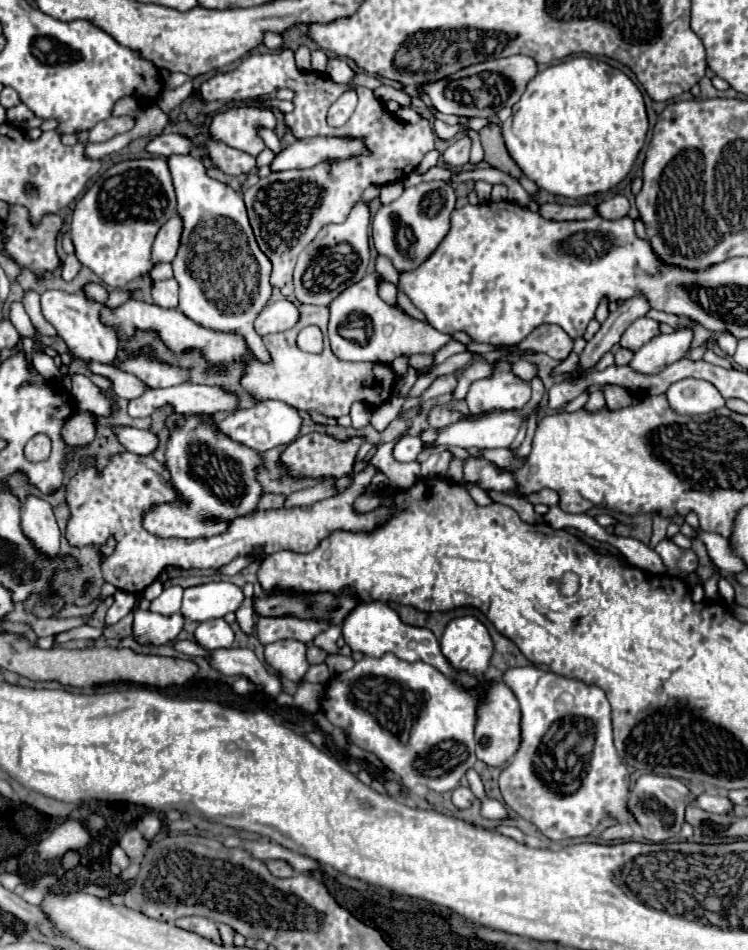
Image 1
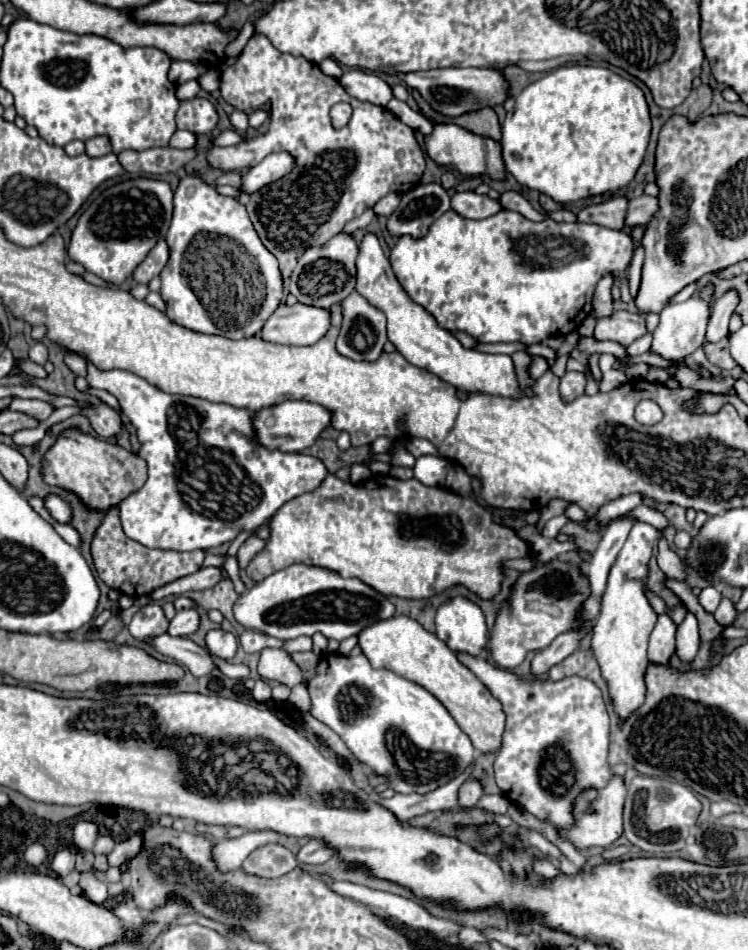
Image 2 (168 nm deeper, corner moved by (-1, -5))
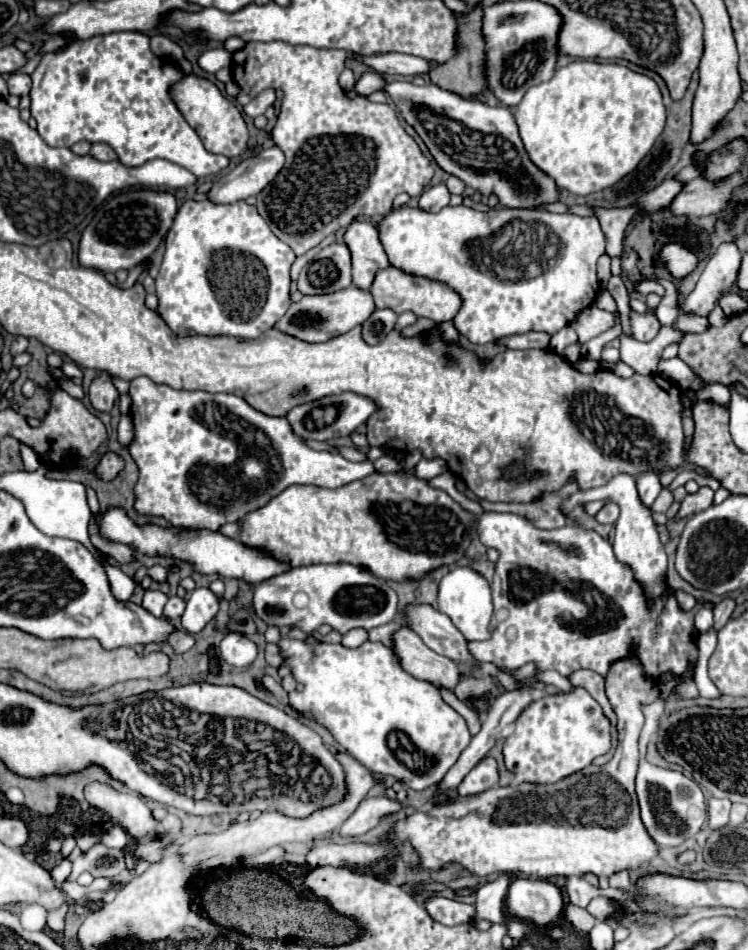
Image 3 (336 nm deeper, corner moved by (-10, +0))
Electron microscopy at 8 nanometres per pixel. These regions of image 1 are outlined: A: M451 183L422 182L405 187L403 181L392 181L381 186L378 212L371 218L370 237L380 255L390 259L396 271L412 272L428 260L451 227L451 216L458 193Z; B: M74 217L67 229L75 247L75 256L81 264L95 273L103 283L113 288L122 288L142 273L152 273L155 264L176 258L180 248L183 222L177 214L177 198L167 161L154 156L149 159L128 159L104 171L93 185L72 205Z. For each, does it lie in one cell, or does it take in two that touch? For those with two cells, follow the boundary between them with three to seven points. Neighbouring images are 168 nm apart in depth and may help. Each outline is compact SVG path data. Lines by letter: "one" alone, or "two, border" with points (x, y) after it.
A: two, border (405, 187), (394, 200), (381, 204)
B: two, border (176, 214), (155, 235), (151, 246), (151, 259), (155, 263)

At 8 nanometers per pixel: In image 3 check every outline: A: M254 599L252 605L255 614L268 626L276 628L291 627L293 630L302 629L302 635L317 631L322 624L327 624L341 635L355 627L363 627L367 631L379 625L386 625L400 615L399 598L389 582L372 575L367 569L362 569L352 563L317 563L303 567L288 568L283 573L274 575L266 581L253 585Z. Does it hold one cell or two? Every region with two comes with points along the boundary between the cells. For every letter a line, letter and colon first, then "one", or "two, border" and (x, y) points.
A: one

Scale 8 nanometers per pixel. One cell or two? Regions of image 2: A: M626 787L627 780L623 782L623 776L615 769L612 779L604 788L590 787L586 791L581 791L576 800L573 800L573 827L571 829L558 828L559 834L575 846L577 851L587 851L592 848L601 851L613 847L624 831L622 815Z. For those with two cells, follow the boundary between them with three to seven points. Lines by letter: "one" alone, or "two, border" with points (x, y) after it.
A: one

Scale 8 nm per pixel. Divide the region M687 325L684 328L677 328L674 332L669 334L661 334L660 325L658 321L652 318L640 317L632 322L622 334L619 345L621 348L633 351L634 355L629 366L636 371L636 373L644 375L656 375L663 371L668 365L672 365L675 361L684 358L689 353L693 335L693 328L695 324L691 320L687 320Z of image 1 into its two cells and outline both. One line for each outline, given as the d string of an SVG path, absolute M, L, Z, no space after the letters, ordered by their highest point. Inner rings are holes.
M640 317L632 322L622 334L619 345L629 351L639 351L643 344L650 342L657 335L661 334L661 323L652 318Z
M687 320L684 328L677 328L669 334L660 334L643 344L639 351L634 353L629 366L636 373L656 375L668 365L684 358L689 353L695 324Z

